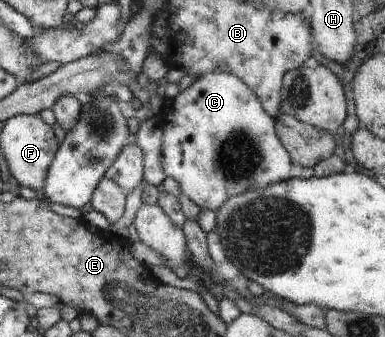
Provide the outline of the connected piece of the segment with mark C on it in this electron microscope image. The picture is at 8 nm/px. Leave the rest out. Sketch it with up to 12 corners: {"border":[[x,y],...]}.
{"border":[[205,73],[157,113],[200,209],[292,179],[257,95]]}

